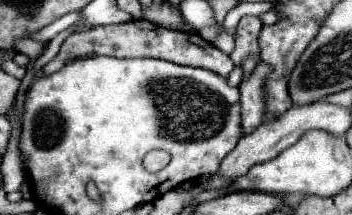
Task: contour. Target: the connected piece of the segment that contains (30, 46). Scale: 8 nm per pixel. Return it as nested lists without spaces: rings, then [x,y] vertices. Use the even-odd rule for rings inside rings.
[[[30,38],[22,40],[20,44],[16,44],[16,52],[26,54],[28,58],[36,58],[42,52],[42,48],[44,48],[42,42],[36,42],[36,40],[30,40]]]

